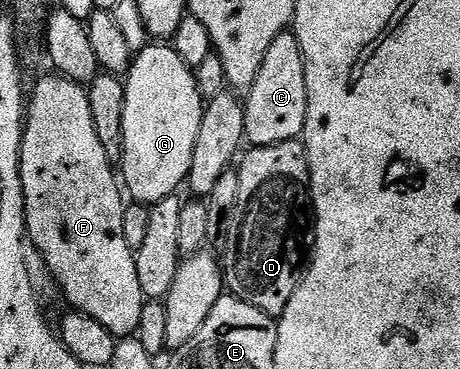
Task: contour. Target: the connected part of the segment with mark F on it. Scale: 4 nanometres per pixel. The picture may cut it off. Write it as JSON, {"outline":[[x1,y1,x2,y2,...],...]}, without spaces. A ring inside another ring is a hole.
{"outline":[[42,76,36,82,38,85,31,89,27,101,21,148,25,231,32,248,34,245,41,252,46,267,53,272,76,312,91,315,91,319,103,323,103,327,118,339,132,337,139,327,147,298,143,287,139,287,135,252,124,239,123,219,127,205,125,201,121,202,123,189,114,162,109,160,107,151,103,151,103,143,99,143,99,131,95,131,95,119,91,119,86,86,78,85,68,77,52,76]]}

